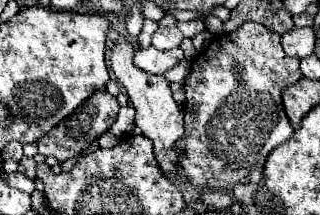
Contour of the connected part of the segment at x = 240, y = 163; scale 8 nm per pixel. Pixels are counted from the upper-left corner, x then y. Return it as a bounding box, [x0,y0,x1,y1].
[175,21,301,191]

